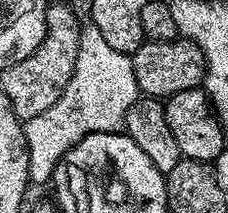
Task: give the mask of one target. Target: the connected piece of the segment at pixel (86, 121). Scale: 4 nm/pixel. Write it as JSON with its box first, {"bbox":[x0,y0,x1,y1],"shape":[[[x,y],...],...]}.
{"bbox":[24,24,127,160],"shape":[[[86,24],[78,31],[80,36],[80,44],[78,45],[78,55],[76,56],[76,66],[72,72],[72,78],[68,80],[68,84],[64,88],[64,92],[60,96],[60,100],[56,100],[56,104],[52,104],[52,108],[47,108],[45,112],[40,112],[40,116],[32,116],[25,119],[24,129],[26,132],[26,147],[30,153],[31,159],[38,160],[38,158],[58,158],[54,160],[65,159],[66,154],[73,146],[80,140],[84,140],[84,136],[89,134],[112,134],[121,131],[126,124],[126,108],[127,103],[122,102],[122,62],[124,62],[123,55],[117,54],[114,49],[109,46],[104,40],[104,35],[101,34],[100,28],[96,28],[93,24]]]}

